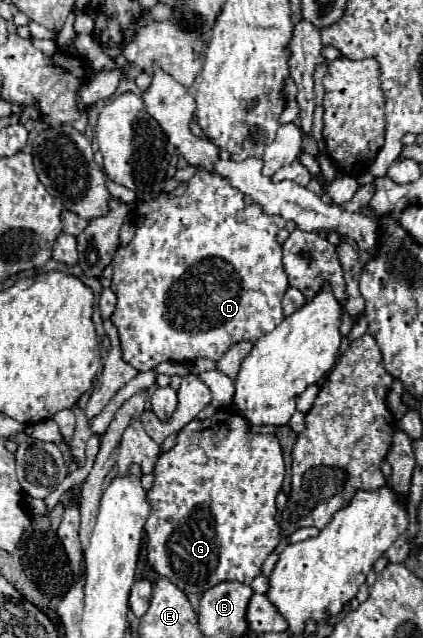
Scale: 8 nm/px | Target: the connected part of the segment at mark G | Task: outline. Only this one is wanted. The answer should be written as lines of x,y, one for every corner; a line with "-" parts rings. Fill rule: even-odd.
219,409
209,419
187,423
177,433
175,447
159,455
153,475
153,487
147,491
151,515
145,523
151,567
185,593
205,593
221,581
251,585
267,555
281,541
275,497
283,483
285,463
279,439
273,433
253,433
239,413

